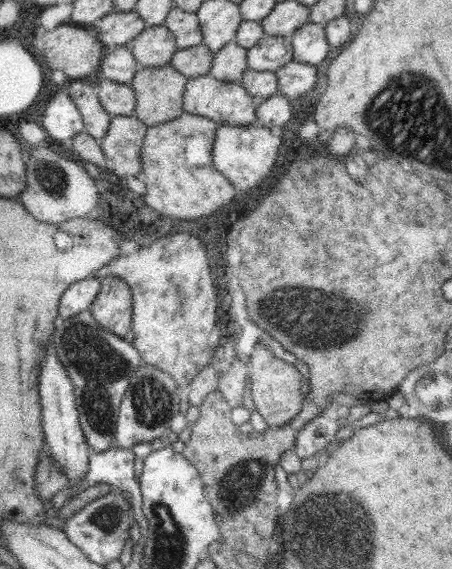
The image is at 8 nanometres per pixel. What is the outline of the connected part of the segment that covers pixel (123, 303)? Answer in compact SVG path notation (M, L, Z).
M106 275L93 301L90 313L105 329L119 337L130 338L132 332L132 292L117 276Z

